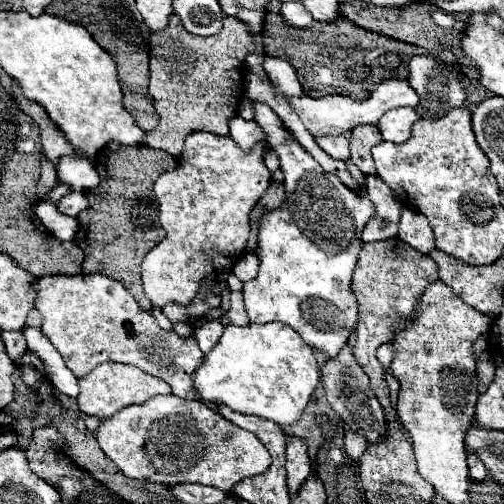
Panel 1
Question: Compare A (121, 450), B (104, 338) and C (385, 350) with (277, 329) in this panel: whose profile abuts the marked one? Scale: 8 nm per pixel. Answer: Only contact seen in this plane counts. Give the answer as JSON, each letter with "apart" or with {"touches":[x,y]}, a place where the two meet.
{"A":{"touches":[207,403]},"B":{"touches":[196,369]},"C":"apart"}

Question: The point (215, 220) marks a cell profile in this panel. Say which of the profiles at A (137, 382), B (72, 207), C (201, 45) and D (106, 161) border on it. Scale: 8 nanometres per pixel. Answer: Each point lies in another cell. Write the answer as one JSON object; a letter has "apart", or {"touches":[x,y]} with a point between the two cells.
{"A":"apart","B":"apart","C":{"touches":[200,130]},"D":{"touches":[162,228]}}

